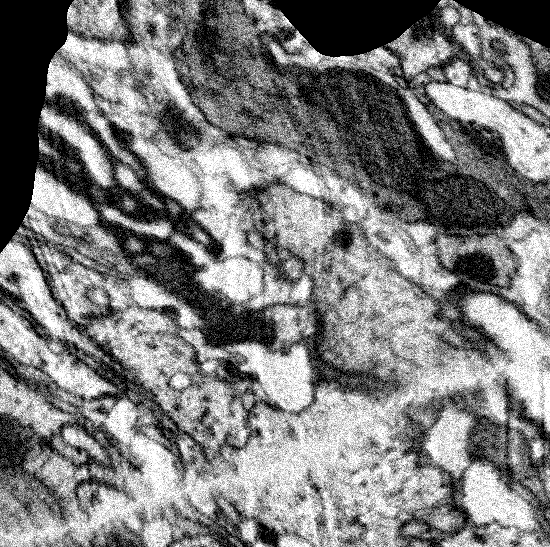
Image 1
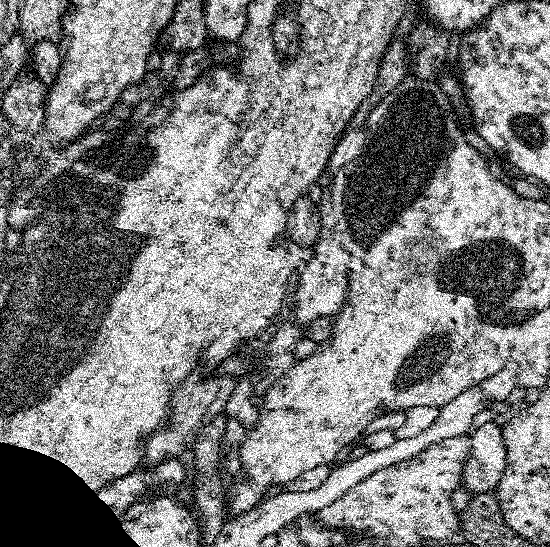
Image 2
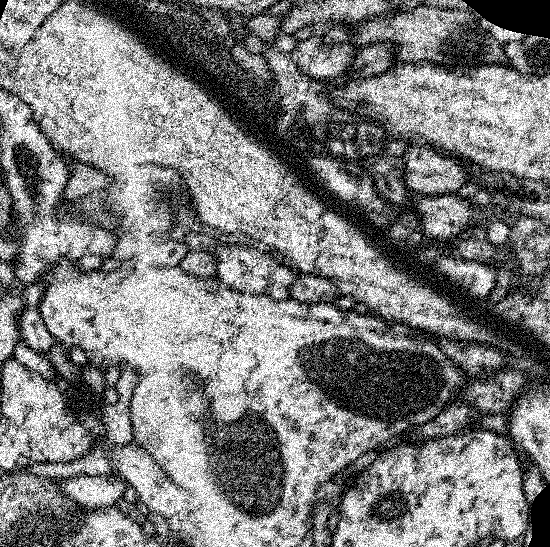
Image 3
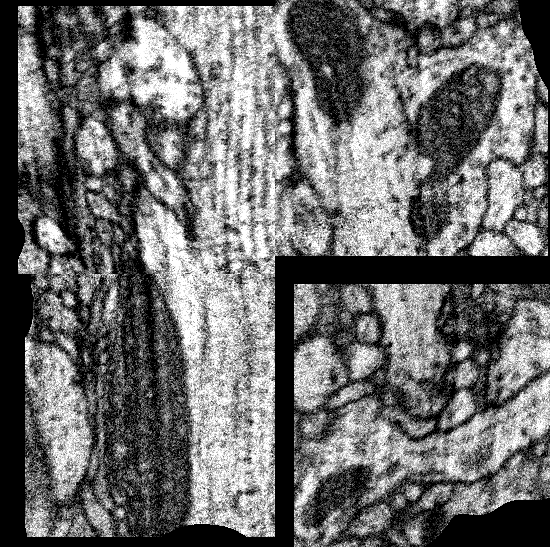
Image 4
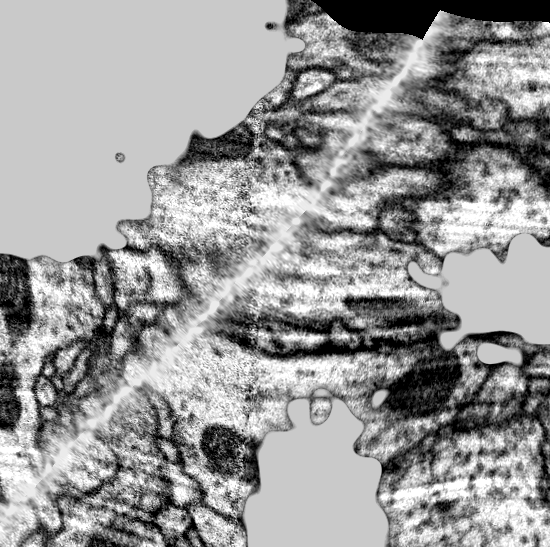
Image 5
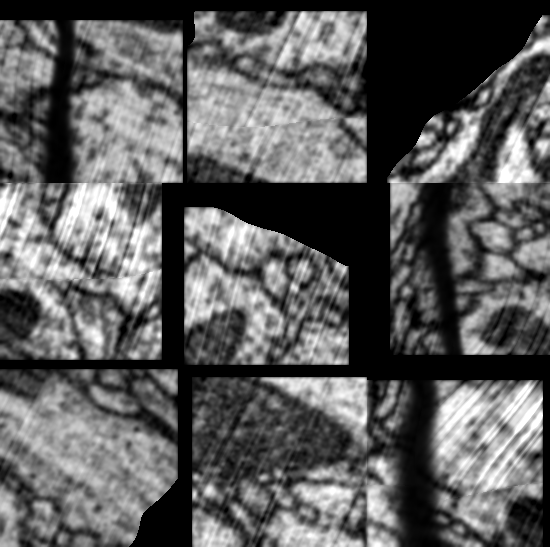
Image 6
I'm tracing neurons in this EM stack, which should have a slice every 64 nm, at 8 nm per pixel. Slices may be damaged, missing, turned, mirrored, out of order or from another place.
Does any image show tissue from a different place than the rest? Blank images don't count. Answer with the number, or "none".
1

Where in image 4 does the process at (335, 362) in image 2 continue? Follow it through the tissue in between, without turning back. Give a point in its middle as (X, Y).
(403, 150)

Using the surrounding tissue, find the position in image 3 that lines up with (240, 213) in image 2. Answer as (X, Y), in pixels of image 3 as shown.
(298, 212)

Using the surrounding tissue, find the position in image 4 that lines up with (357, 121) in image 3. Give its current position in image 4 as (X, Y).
(94, 218)

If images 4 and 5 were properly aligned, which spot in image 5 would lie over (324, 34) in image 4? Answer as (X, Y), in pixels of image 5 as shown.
(427, 388)

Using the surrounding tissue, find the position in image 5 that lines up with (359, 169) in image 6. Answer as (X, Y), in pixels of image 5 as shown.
(186, 219)

